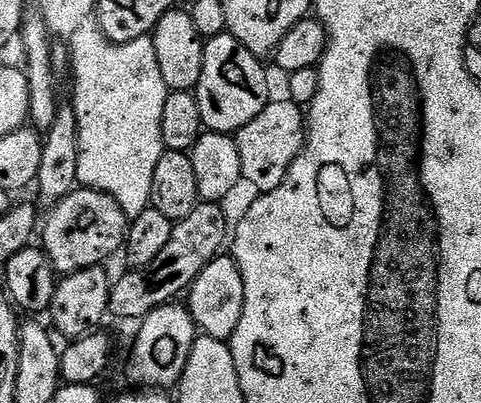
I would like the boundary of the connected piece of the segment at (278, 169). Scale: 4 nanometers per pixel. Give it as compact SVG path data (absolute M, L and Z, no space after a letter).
M289 99L271 100L270 104L264 107L264 111L260 111L256 119L252 119L252 123L238 130L236 140L240 151L243 182L258 189L254 191L259 194L276 191L276 187L284 183L286 172L306 146L306 113L303 106Z

